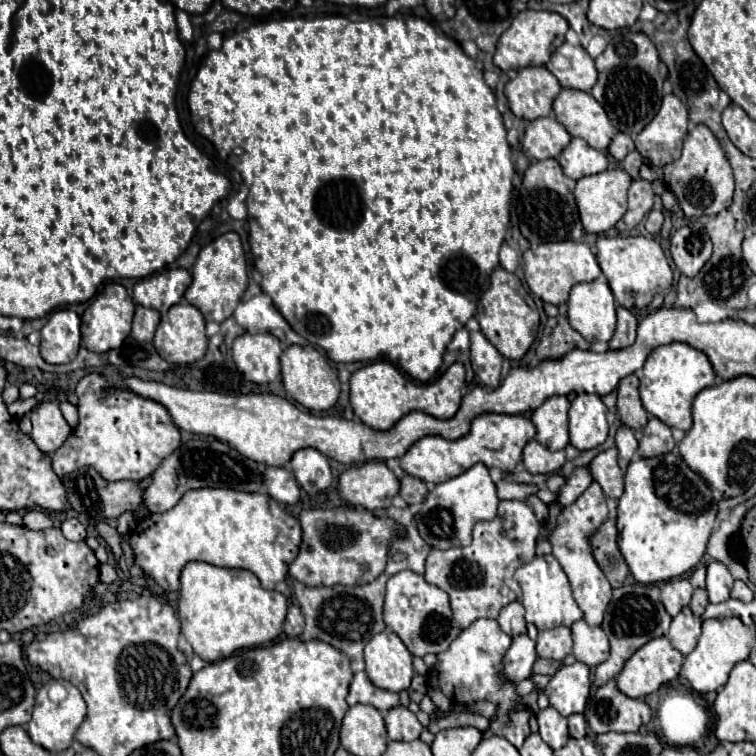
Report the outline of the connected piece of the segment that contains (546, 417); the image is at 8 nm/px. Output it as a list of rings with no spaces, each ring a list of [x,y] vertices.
[[[550,396],[530,416],[536,426],[536,440],[548,450],[564,450],[570,442],[568,408],[570,400],[566,396]]]

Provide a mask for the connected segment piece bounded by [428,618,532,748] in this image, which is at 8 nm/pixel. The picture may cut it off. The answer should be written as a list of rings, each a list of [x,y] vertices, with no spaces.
[[[480,618],[466,630],[458,634],[458,638],[450,644],[448,650],[440,652],[436,666],[430,670],[428,684],[432,690],[442,692],[452,702],[460,706],[472,706],[476,702],[492,702],[496,704],[496,716],[490,720],[488,730],[482,732],[484,738],[490,736],[502,736],[508,742],[512,742],[516,748],[524,744],[524,740],[530,736],[530,706],[516,708],[522,696],[516,692],[516,684],[512,680],[506,680],[502,674],[502,664],[506,650],[510,648],[512,638],[502,632],[502,628],[496,624],[496,620]]]

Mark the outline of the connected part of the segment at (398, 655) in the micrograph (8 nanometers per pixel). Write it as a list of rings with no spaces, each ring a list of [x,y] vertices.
[[[392,630],[372,636],[364,648],[364,660],[366,674],[378,688],[402,692],[410,686],[414,676],[412,654]]]

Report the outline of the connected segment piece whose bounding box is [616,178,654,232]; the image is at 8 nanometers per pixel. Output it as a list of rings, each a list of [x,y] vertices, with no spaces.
[[[634,180],[628,190],[628,210],[624,218],[616,224],[618,232],[630,232],[638,226],[638,222],[652,210],[654,204],[654,192],[648,180]]]

